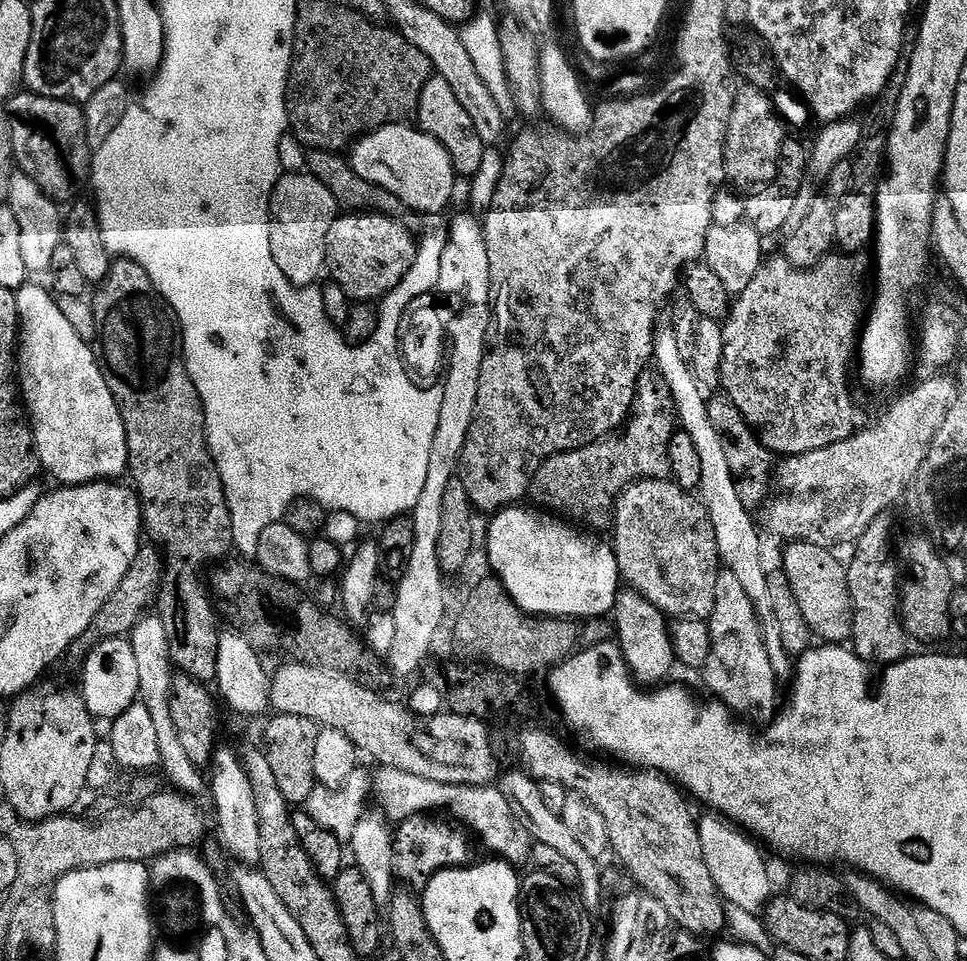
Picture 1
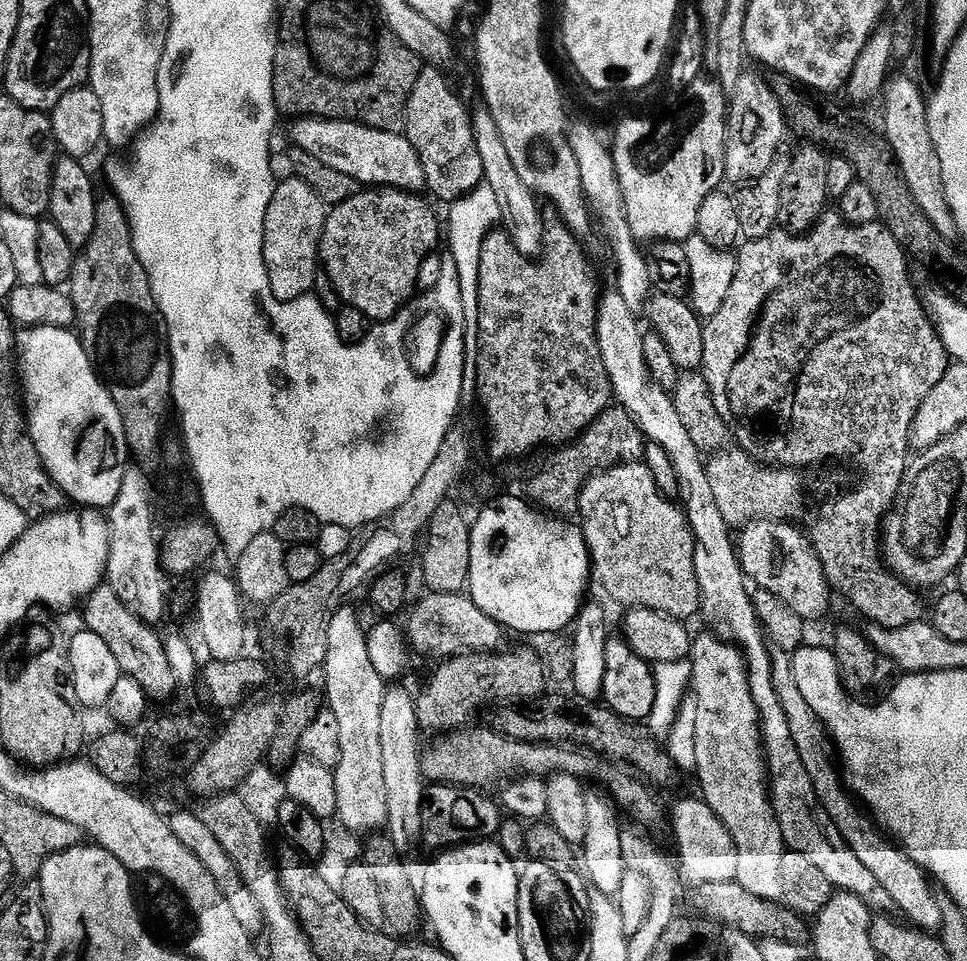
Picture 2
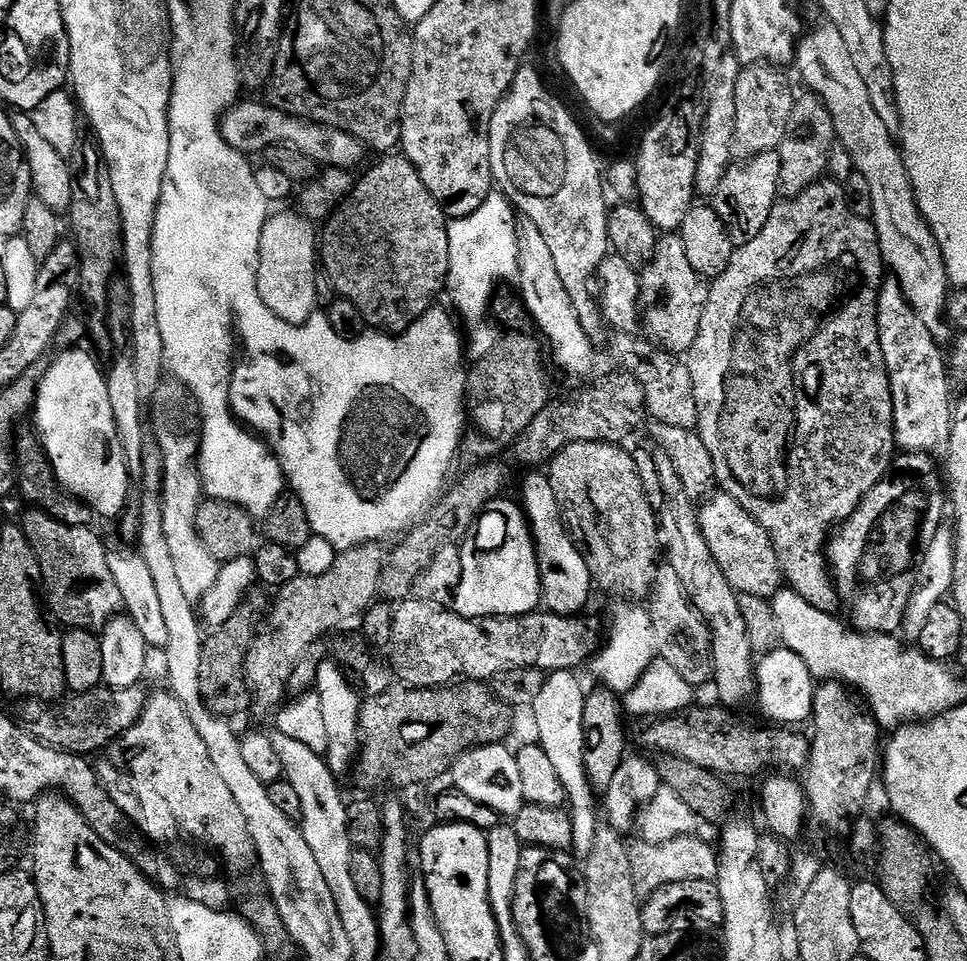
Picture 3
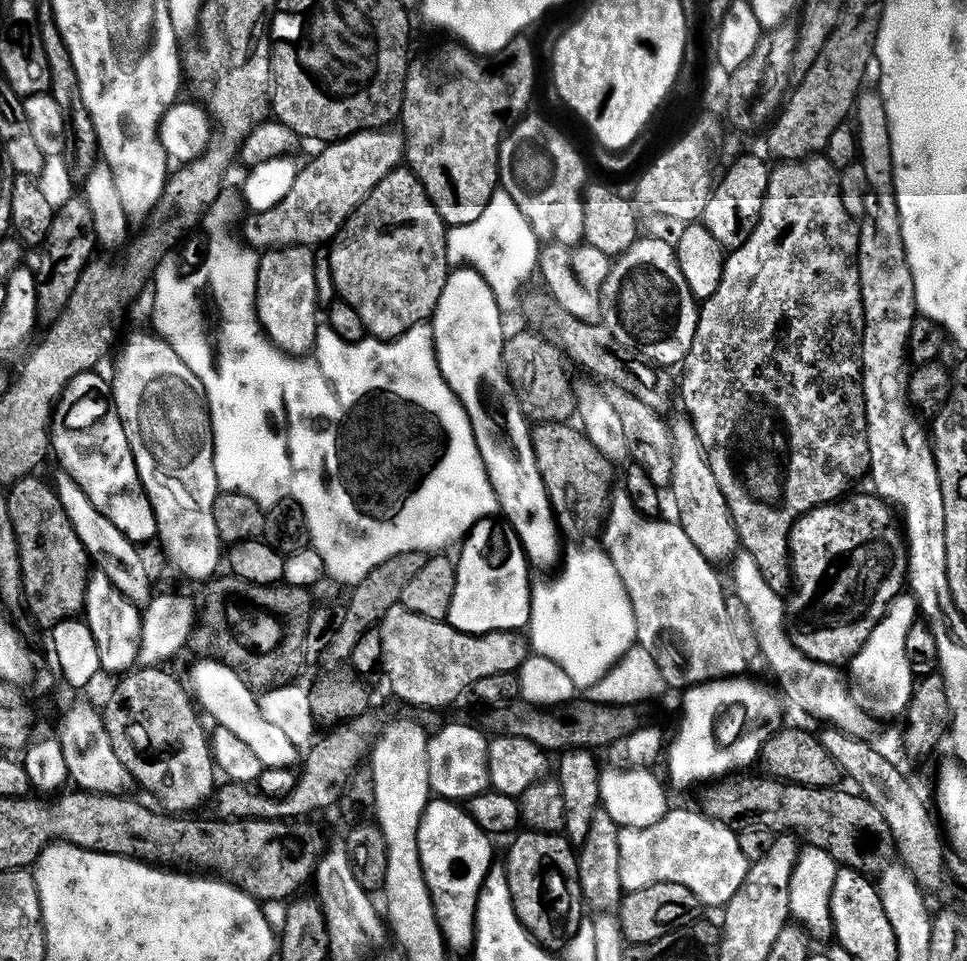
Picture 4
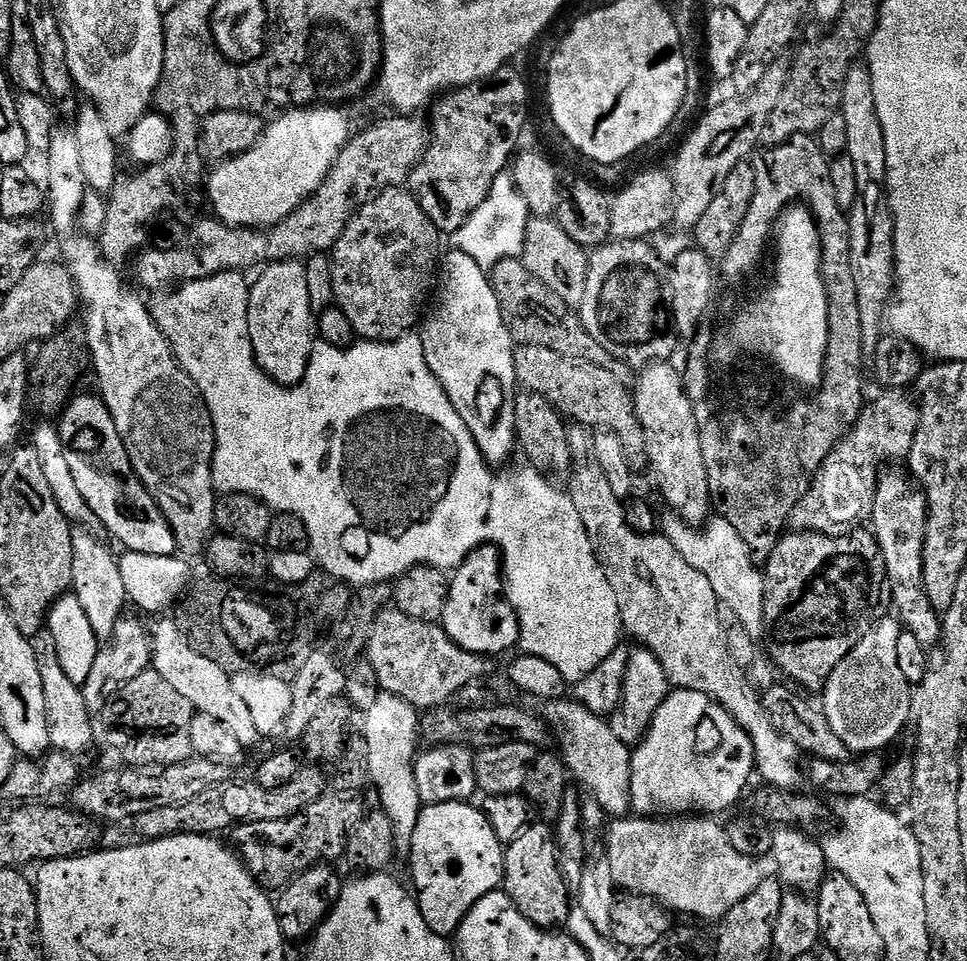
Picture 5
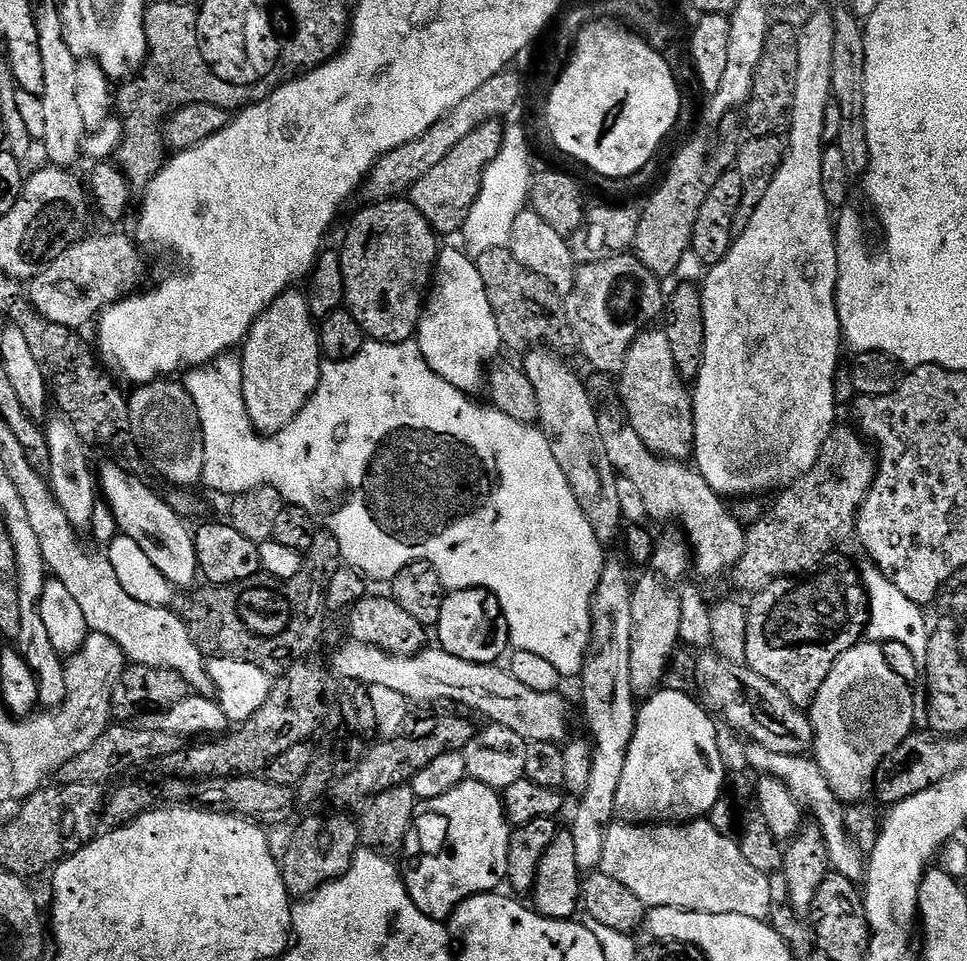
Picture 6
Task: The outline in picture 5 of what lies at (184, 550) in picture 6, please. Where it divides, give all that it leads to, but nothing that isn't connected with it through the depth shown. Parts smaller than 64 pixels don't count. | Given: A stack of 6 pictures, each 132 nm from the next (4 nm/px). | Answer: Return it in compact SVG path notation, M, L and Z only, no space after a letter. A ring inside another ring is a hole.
M73 395L59 417L58 427L62 446L66 450L66 462L74 474L74 482L78 482L82 498L86 498L86 504L100 520L103 531L108 531L121 544L121 549L129 552L141 552L147 556L177 555L178 549L172 527L168 525L168 519L162 514L152 495L146 491L136 471L132 469L126 446L114 426L114 418L99 395Z

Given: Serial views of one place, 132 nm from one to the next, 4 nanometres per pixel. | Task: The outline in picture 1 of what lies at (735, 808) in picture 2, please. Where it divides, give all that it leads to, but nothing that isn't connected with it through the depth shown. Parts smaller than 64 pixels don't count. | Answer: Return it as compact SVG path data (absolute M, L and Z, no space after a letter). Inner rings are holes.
M724 570L720 573L714 610L707 625L708 632L712 635L712 649L708 655L708 661L704 663L702 675L704 675L705 686L716 695L713 697L736 714L768 712L772 707L775 709L778 681L770 666L770 656L764 645L764 631L760 628L760 617L756 615L756 608L752 605L752 600L746 594L746 590L742 590L742 582L738 582L738 578L734 578L732 572Z

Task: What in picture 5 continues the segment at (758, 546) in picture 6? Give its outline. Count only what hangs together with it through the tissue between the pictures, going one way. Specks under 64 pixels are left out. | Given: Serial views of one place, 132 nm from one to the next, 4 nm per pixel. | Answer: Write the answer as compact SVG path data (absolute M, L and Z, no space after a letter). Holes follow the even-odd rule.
M884 390L876 401L865 403L855 426L836 445L816 471L812 484L792 512L790 524L802 532L821 532L824 536L842 536L859 520L867 521L876 497L878 473L885 462L907 457L920 421L920 405L904 390Z

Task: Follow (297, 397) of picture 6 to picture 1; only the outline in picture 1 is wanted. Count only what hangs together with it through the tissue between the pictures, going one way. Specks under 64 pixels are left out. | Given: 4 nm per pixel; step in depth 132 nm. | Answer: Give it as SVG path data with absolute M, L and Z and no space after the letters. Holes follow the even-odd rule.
M284 174L277 180L270 200L273 205L280 204L278 263L282 274L296 288L315 285L324 268L324 239L338 215L334 194L310 174Z

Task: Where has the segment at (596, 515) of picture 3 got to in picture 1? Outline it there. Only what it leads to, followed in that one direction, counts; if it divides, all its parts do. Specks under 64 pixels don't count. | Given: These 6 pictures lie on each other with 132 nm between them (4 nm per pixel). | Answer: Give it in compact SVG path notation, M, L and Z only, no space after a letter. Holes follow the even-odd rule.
M668 478L638 480L621 492L614 509L610 547L616 553L621 581L628 583L629 580L632 583L629 584L631 591L646 597L655 608L669 617L708 618L714 610L716 587L722 571L714 526L703 503L695 495L687 496L678 485L670 481Z

